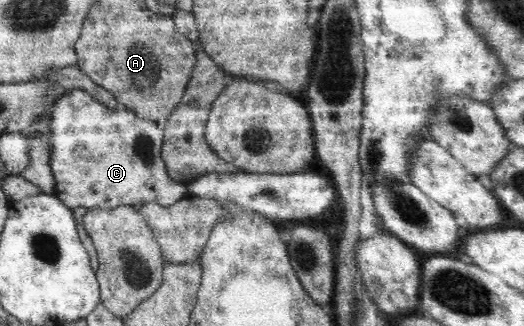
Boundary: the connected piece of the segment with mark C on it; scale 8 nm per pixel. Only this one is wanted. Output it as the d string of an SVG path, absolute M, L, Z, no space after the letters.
M83 89L65 92L52 108L51 125L51 172L55 176L55 196L65 206L115 209L122 205L140 207L146 203L158 203L163 207L175 205L190 195L188 185L174 181L167 172L167 166L161 156L163 131L153 120L139 118L127 108L107 112L101 103Z

